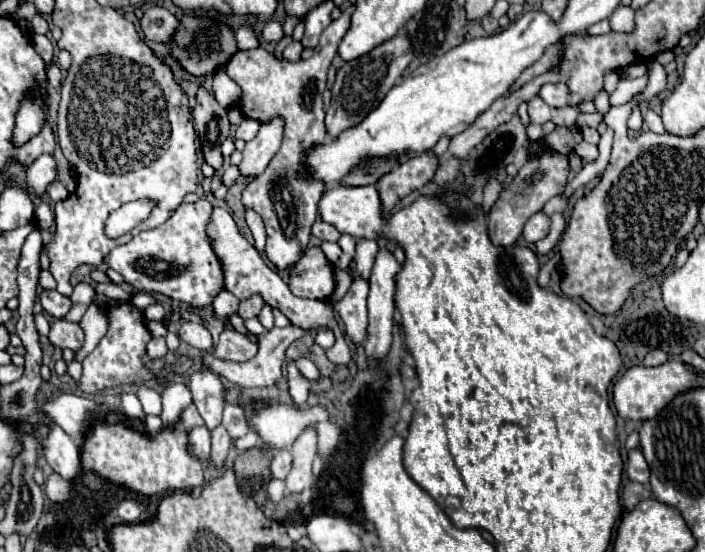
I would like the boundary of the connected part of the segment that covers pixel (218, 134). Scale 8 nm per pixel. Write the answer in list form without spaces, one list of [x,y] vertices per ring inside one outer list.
[[[203,85],[197,89],[197,107],[193,109],[193,119],[203,145],[205,161],[219,169],[223,163],[221,143],[229,135],[229,119],[227,109],[221,107],[213,93],[209,93]]]

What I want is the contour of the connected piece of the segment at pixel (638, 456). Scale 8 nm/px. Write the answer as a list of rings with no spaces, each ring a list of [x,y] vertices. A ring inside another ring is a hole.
[[[631,449],[631,451],[629,451],[627,477],[629,477],[631,481],[649,483],[649,465],[647,465],[647,461],[645,461],[641,449]]]

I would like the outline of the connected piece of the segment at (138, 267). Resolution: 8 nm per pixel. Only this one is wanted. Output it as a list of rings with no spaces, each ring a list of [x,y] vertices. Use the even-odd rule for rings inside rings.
[[[199,199],[197,203],[181,203],[173,215],[159,227],[137,233],[127,245],[115,247],[105,263],[123,275],[123,281],[133,289],[147,293],[163,293],[171,299],[185,301],[193,307],[205,307],[223,289],[221,263],[215,257],[205,227],[209,223],[211,203]]]

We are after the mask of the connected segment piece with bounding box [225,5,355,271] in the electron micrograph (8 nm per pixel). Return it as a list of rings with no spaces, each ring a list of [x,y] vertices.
[[[349,5],[341,17],[337,21],[333,21],[321,35],[319,45],[315,47],[315,53],[311,59],[299,59],[299,61],[279,61],[273,57],[273,53],[265,51],[263,47],[251,49],[251,51],[237,51],[231,61],[227,63],[225,71],[229,73],[229,77],[233,81],[237,81],[237,85],[241,87],[243,95],[241,95],[241,111],[245,117],[257,119],[257,121],[269,121],[273,115],[281,115],[285,117],[285,137],[281,143],[279,153],[271,159],[271,163],[267,165],[265,173],[255,177],[241,195],[241,201],[247,209],[257,211],[263,217],[265,229],[267,229],[267,247],[265,247],[265,255],[269,257],[269,261],[279,269],[279,271],[287,271],[291,267],[295,267],[295,263],[299,263],[299,259],[305,255],[307,247],[309,247],[309,237],[311,237],[311,227],[317,219],[317,203],[325,191],[325,185],[319,181],[307,181],[297,173],[299,165],[301,165],[301,157],[303,151],[307,151],[311,145],[315,143],[325,143],[327,137],[327,129],[325,129],[325,111],[323,111],[323,97],[321,93],[325,91],[325,79],[327,79],[327,69],[333,61],[333,57],[337,55],[337,47],[343,39],[343,35],[349,31],[351,27],[351,15],[355,11],[355,5]]]

